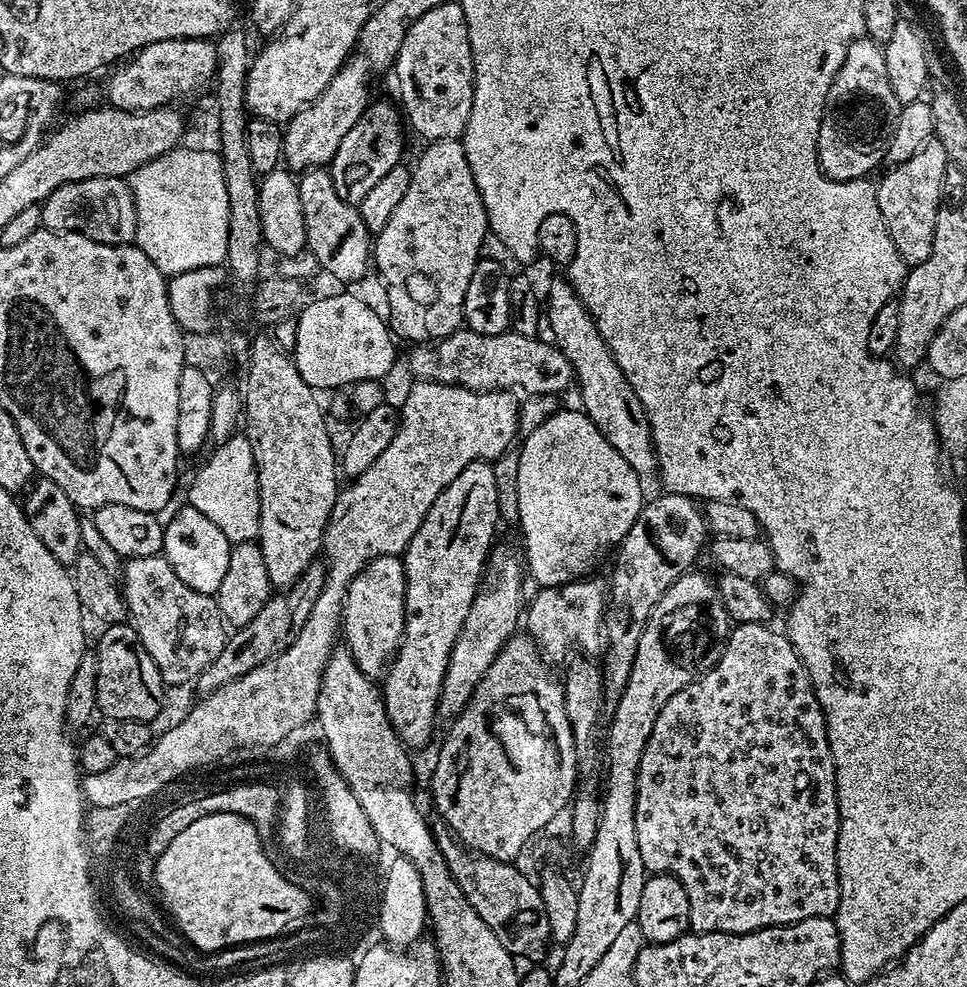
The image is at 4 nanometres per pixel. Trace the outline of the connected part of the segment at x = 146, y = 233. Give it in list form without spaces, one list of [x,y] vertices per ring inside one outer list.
[[[177,146],[169,155],[137,170],[130,187],[136,207],[135,247],[140,248],[158,266],[165,277],[186,274],[200,268],[218,268],[228,259],[230,234],[230,197],[226,194],[224,163],[214,153],[198,153],[185,146]]]

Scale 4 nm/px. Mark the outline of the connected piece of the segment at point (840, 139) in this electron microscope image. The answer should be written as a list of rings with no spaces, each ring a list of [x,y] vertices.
[[[867,38],[856,40],[848,47],[848,54],[842,62],[839,74],[836,75],[836,83],[832,86],[830,103],[818,134],[820,171],[830,179],[841,182],[860,182],[871,177],[868,175],[879,164],[883,165],[886,161],[888,148],[891,147],[895,138],[901,109],[900,100],[894,94],[894,90],[888,87],[883,47],[879,44],[873,44]]]

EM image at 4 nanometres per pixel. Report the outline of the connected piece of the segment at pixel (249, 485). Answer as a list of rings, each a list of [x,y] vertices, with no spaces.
[[[233,434],[223,441],[220,448],[208,460],[204,472],[200,473],[188,492],[187,503],[196,508],[233,544],[255,541],[260,523],[260,501],[256,486],[256,463],[248,446],[247,435]]]

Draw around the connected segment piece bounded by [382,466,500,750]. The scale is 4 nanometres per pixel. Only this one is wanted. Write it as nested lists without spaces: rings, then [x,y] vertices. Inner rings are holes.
[[[480,466],[471,474],[459,476],[442,493],[428,517],[422,522],[418,534],[408,544],[407,552],[402,556],[404,639],[383,681],[385,684],[382,685],[382,695],[384,709],[388,711],[392,728],[399,734],[404,747],[409,750],[424,748],[432,740],[432,727],[435,726],[436,720],[438,721],[440,691],[444,686],[450,656],[466,622],[466,614],[470,614],[470,606],[486,571],[488,554],[497,539],[495,536],[496,523],[500,520],[500,488],[496,485],[495,474],[488,468],[491,467]]]

